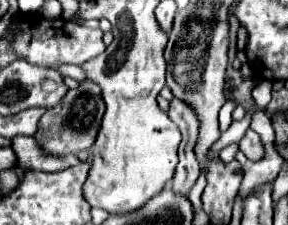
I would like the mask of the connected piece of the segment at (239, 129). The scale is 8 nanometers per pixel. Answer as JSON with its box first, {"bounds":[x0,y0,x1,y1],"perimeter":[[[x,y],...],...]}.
{"bounds":[208,111,252,160],"perimeter":[[[246,111],[245,117],[240,121],[232,122],[229,129],[221,133],[220,138],[213,144],[208,155],[209,160],[216,160],[219,158],[220,151],[226,146],[237,143],[239,144],[240,140],[245,135],[246,131],[250,128],[252,112]]]}

